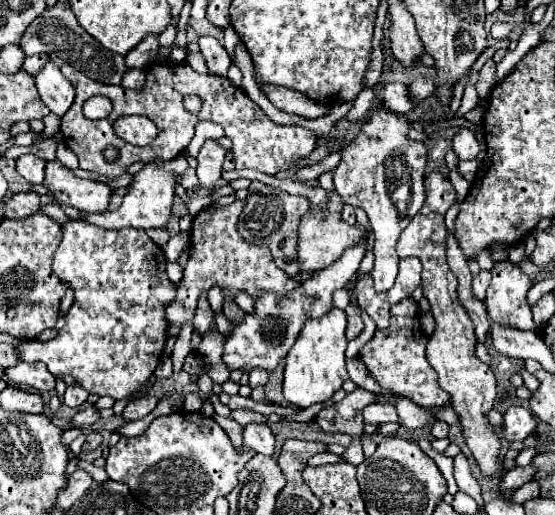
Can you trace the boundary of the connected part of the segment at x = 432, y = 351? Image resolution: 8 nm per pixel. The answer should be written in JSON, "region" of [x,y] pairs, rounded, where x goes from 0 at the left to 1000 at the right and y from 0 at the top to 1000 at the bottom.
{"region":[[[773,336],[766,344],[766,398],[755,410],[755,421],[744,421],[744,429],[726,445],[719,468],[715,468],[715,491],[719,499],[751,499],[762,511],[762,573],[777,588],[777,604],[784,616],[784,643],[769,666],[769,701],[791,728],[791,748],[813,767],[813,786],[831,810],[834,845],[841,856],[841,868],[852,876],[852,887],[859,891],[867,915],[874,926],[885,922],[906,922],[906,903],[899,899],[899,849],[888,841],[888,829],[877,817],[877,798],[885,794],[892,779],[892,724],[885,713],[856,693],[856,666],[859,654],[852,647],[852,627],[845,623],[838,600],[823,584],[823,542],[809,526],[802,507],[802,414],[820,394],[820,367],[805,344],[795,336]]]}

